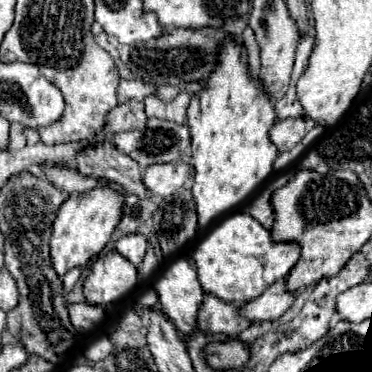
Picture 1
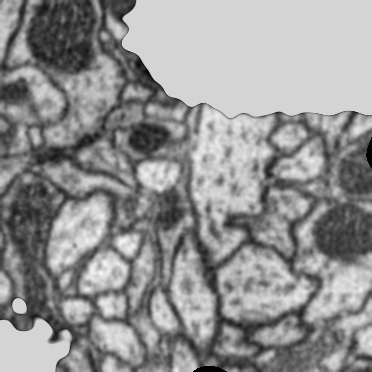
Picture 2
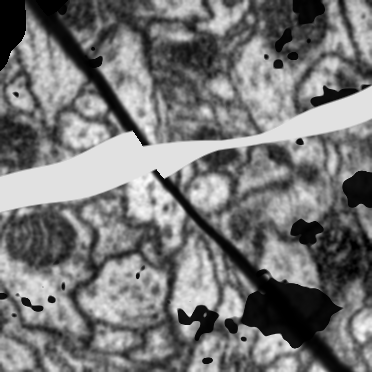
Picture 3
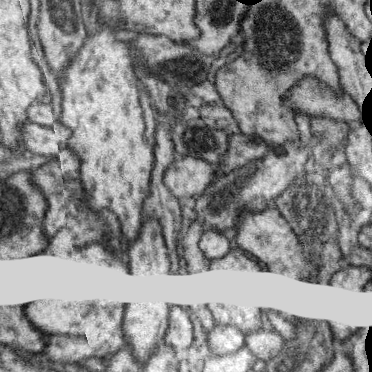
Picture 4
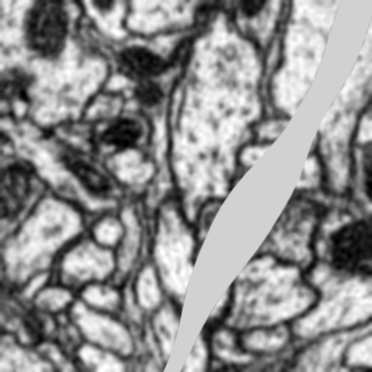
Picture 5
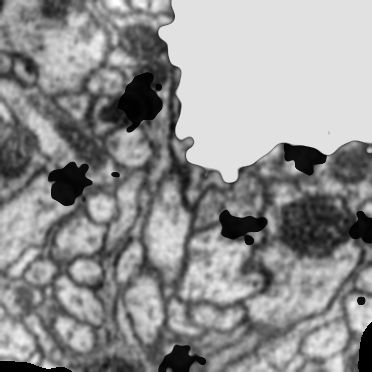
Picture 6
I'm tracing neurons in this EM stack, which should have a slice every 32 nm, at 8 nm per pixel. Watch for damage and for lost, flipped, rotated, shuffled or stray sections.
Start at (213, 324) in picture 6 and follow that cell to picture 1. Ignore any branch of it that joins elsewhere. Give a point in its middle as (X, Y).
(277, 301)

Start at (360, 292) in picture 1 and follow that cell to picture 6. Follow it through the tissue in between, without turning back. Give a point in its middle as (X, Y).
(319, 344)

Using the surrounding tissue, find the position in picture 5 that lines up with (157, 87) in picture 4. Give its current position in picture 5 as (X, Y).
(168, 82)

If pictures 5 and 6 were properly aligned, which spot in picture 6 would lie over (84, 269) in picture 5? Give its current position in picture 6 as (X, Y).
(75, 245)

